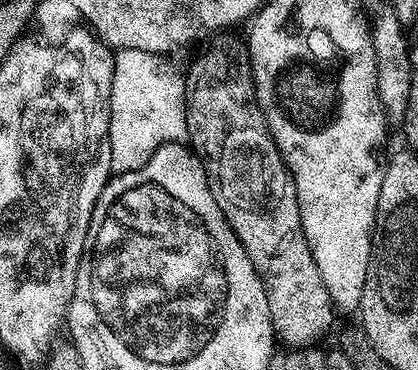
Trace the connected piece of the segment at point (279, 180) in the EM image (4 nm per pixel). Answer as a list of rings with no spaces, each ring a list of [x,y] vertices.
[[[233,34],[218,35],[221,37],[214,42],[213,48],[207,49],[206,52],[190,66],[189,73],[184,73],[185,117],[187,118],[187,126],[189,127],[191,148],[192,151],[196,152],[201,158],[201,165],[205,167],[205,173],[209,179],[209,189],[215,198],[215,202],[219,206],[219,210],[223,210],[223,214],[227,218],[231,230],[235,230],[235,234],[239,238],[243,250],[247,250],[247,258],[251,258],[251,262],[255,266],[255,270],[263,282],[265,293],[267,294],[267,310],[271,310],[271,326],[273,327],[274,337],[276,337],[280,343],[282,340],[282,342],[285,343],[284,347],[289,350],[311,348],[318,343],[317,339],[332,326],[333,316],[335,317],[335,309],[331,302],[331,294],[327,294],[327,286],[323,286],[323,274],[319,274],[319,266],[315,266],[315,258],[311,254],[311,246],[307,246],[307,238],[303,234],[303,222],[299,214],[299,198],[295,190],[293,176],[289,172],[289,168],[283,162],[283,158],[279,154],[279,150],[275,146],[272,136],[269,134],[269,127],[263,118],[263,110],[257,105],[257,95],[253,89],[253,75],[251,74],[251,66],[249,65],[249,49],[246,41],[244,39],[236,40],[235,37],[229,35]]]

